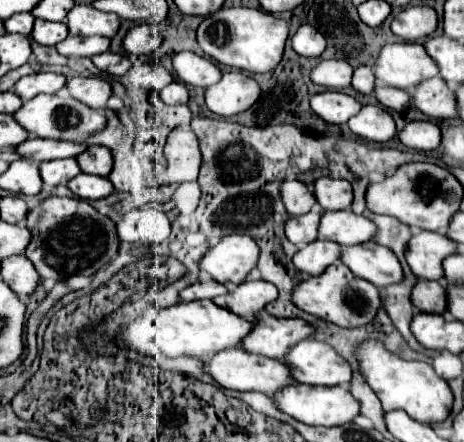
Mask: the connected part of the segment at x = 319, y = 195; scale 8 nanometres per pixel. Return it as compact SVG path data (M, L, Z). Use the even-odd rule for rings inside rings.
M317 178L315 180L315 198L323 210L349 210L353 202L353 186L347 180Z

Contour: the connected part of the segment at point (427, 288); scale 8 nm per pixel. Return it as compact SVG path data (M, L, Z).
M419 280L417 286L413 288L411 294L413 304L421 312L431 312L431 314L443 314L447 310L447 300L445 300L445 288L441 282L429 282L429 280Z

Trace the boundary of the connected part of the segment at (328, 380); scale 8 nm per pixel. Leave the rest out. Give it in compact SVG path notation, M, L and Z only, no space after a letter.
M313 338L299 342L285 356L285 364L291 368L291 376L297 382L313 386L343 386L350 392L353 368L325 342Z

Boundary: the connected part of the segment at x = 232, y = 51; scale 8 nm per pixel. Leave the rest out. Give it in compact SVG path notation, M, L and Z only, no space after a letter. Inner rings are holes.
M221 8L207 16L197 30L197 42L209 58L251 74L273 70L283 58L287 38L289 22L257 8Z

